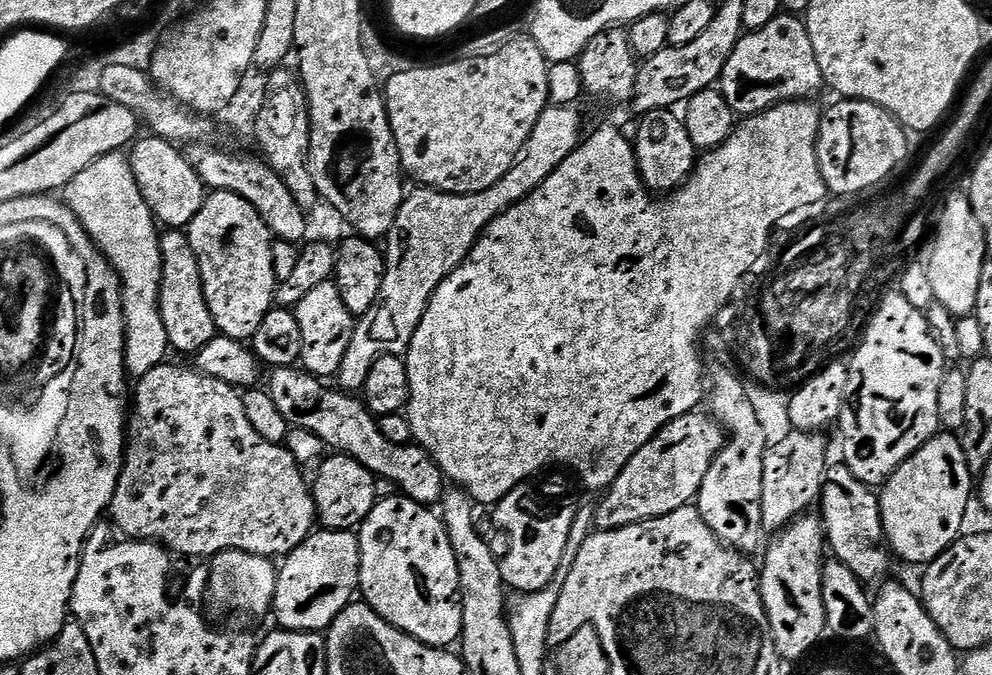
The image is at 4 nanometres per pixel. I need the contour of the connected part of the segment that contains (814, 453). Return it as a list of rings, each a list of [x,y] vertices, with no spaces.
[[[793,430],[782,442],[771,445],[762,466],[762,522],[764,531],[775,534],[809,511],[820,499],[826,473],[830,467],[828,444],[818,432]]]

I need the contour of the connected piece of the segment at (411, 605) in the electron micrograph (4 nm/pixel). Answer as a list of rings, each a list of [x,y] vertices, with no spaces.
[[[403,494],[377,499],[370,514],[359,525],[360,586],[363,599],[386,622],[390,622],[407,636],[421,640],[432,648],[447,649],[459,641],[463,631],[463,603],[460,599],[460,575],[454,558],[454,546],[444,528],[443,519],[431,507],[414,502]]]

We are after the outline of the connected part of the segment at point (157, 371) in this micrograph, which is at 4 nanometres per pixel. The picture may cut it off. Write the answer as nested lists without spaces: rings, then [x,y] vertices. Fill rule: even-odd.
[[[165,362],[135,381],[134,403],[131,405],[130,419],[126,424],[124,468],[120,471],[118,486],[112,495],[110,517],[112,516],[117,530],[121,532],[121,537],[159,544],[161,548],[167,548],[169,553],[177,557],[180,555],[211,558],[219,552],[249,552],[255,556],[283,558],[289,556],[301,542],[312,535],[318,524],[312,489],[309,481],[304,481],[300,472],[303,472],[302,466],[284,444],[266,442],[266,438],[262,438],[262,434],[258,434],[258,430],[250,426],[250,418],[246,418],[243,395],[237,389],[218,378],[210,378],[195,367],[179,368],[176,364]]]

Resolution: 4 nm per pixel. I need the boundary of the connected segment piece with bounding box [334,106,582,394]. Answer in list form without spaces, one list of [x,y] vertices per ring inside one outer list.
[[[572,106],[545,108],[516,165],[501,180],[494,182],[490,190],[455,196],[453,192],[438,192],[435,188],[420,186],[413,196],[412,193],[405,195],[394,218],[394,226],[386,237],[386,274],[382,278],[378,302],[355,321],[350,346],[346,346],[346,358],[342,358],[342,366],[334,377],[343,391],[359,393],[366,382],[366,374],[370,374],[370,366],[374,366],[378,358],[403,357],[407,353],[414,330],[418,330],[418,322],[422,322],[422,314],[426,314],[434,290],[438,290],[442,281],[460,267],[485,226],[501,216],[511,204],[524,200],[535,188],[542,186],[542,182],[546,182],[566,158],[570,158],[572,151],[580,147],[580,116],[576,110]]]

